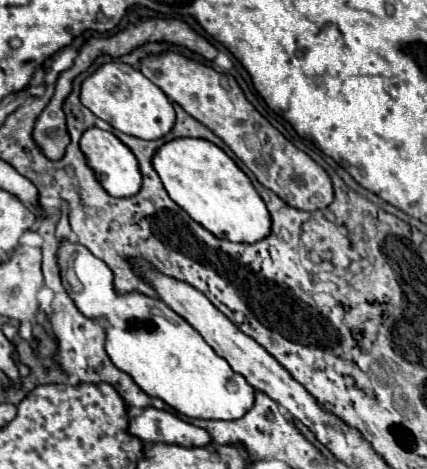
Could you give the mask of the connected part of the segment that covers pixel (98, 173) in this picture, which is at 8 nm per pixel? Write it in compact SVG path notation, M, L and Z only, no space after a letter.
M91 127L81 135L79 147L87 159L87 165L93 169L97 181L111 197L133 197L141 187L141 173L135 155L129 147L125 147L113 133Z

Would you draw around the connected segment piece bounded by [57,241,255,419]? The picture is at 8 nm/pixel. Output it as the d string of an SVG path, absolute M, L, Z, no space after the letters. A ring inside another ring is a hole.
M63 241L59 245L57 259L63 285L79 311L87 317L105 315L109 319L111 327L107 329L105 351L113 365L131 375L147 395L159 397L177 413L197 419L239 419L253 407L255 389L245 381L245 377L235 373L229 363L161 299L151 299L141 293L115 293L111 269L83 245ZM69 267L77 275L81 291L75 291L69 285L65 277Z

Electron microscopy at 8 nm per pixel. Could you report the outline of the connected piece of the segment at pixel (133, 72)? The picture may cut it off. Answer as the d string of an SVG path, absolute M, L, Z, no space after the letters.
M119 61L103 63L93 75L89 75L81 83L79 99L91 113L107 121L111 127L139 139L159 139L175 123L175 111L167 95L141 71Z

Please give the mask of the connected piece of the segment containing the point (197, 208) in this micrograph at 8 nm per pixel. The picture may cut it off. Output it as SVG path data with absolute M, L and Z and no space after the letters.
M195 137L167 141L155 151L151 163L169 197L215 237L237 243L255 243L269 235L271 217L263 199L237 163L211 141Z

